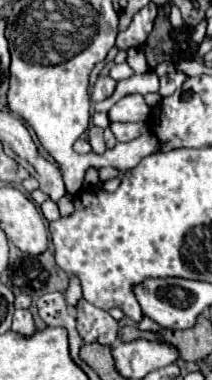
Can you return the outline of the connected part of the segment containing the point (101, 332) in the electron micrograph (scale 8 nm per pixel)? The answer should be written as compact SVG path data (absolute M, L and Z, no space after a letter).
M79 300L75 310L77 310L77 330L85 344L91 342L105 344L105 346L115 344L119 324L109 312L89 304L87 300Z

